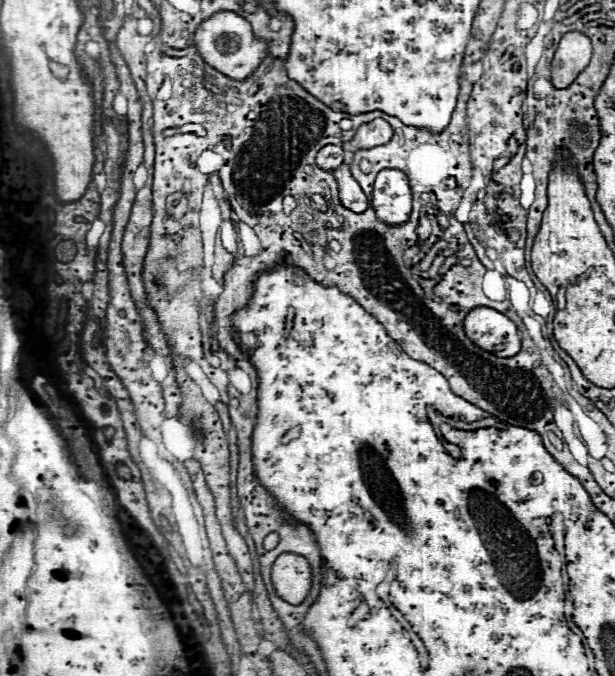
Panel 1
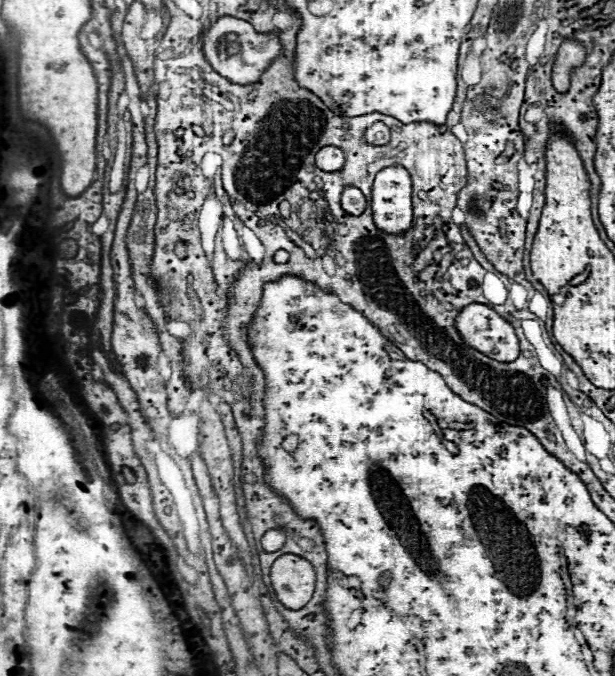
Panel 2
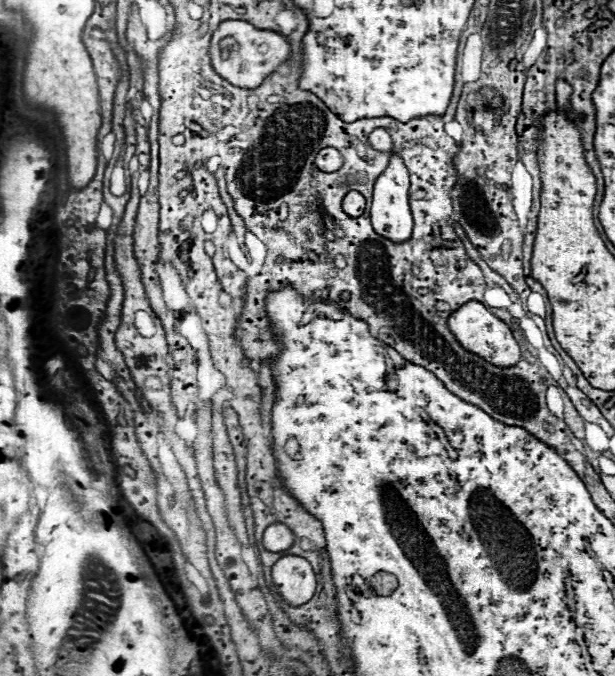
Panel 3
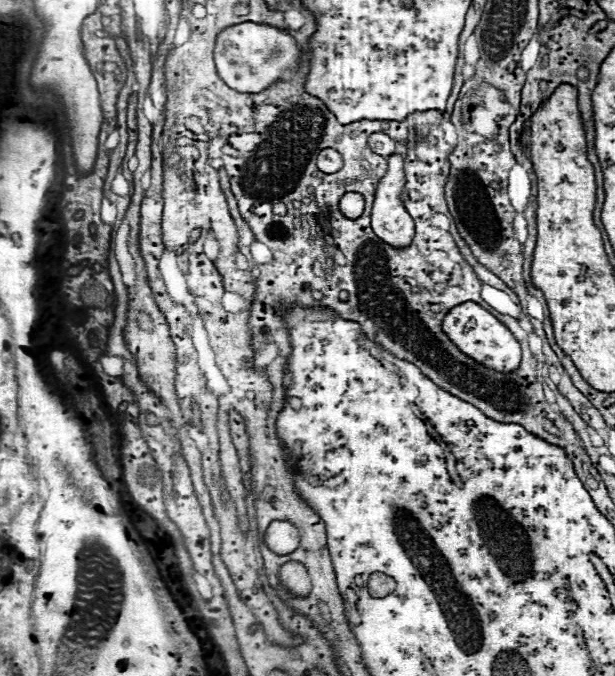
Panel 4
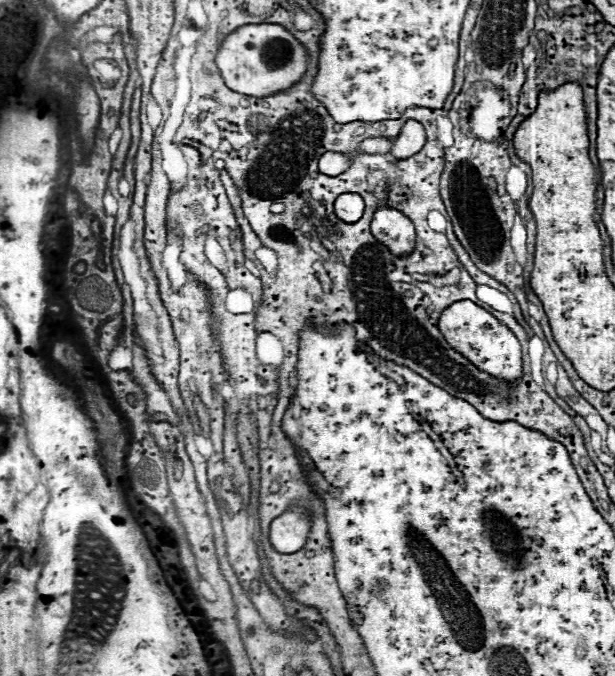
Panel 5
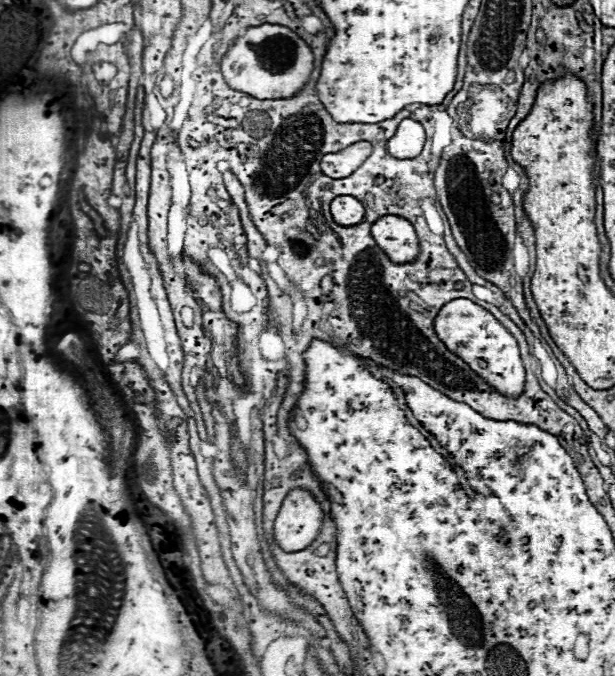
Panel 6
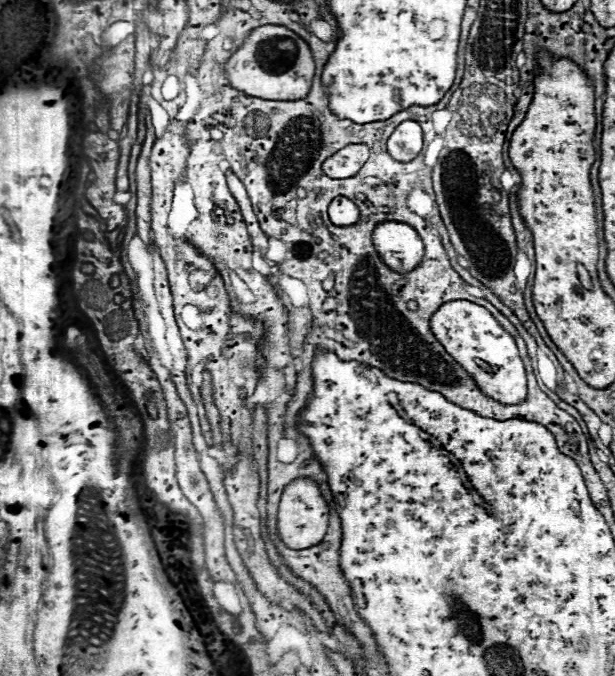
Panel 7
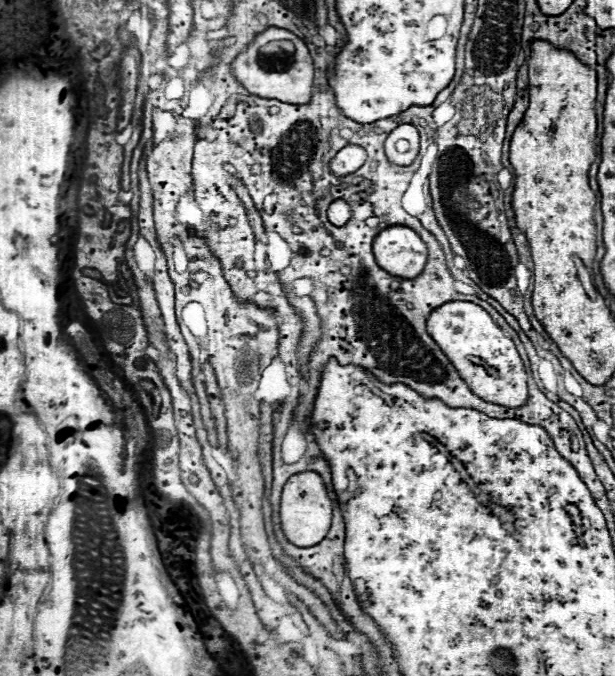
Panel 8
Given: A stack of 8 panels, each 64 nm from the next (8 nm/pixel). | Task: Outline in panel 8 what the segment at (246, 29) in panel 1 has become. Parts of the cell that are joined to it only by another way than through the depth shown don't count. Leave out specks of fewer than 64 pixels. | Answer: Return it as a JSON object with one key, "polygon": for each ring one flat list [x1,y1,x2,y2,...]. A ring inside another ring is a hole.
{"polygon":[[266,28,232,62,232,74,250,94,288,104,308,104,312,96,314,64,310,52,296,34,284,28]]}

